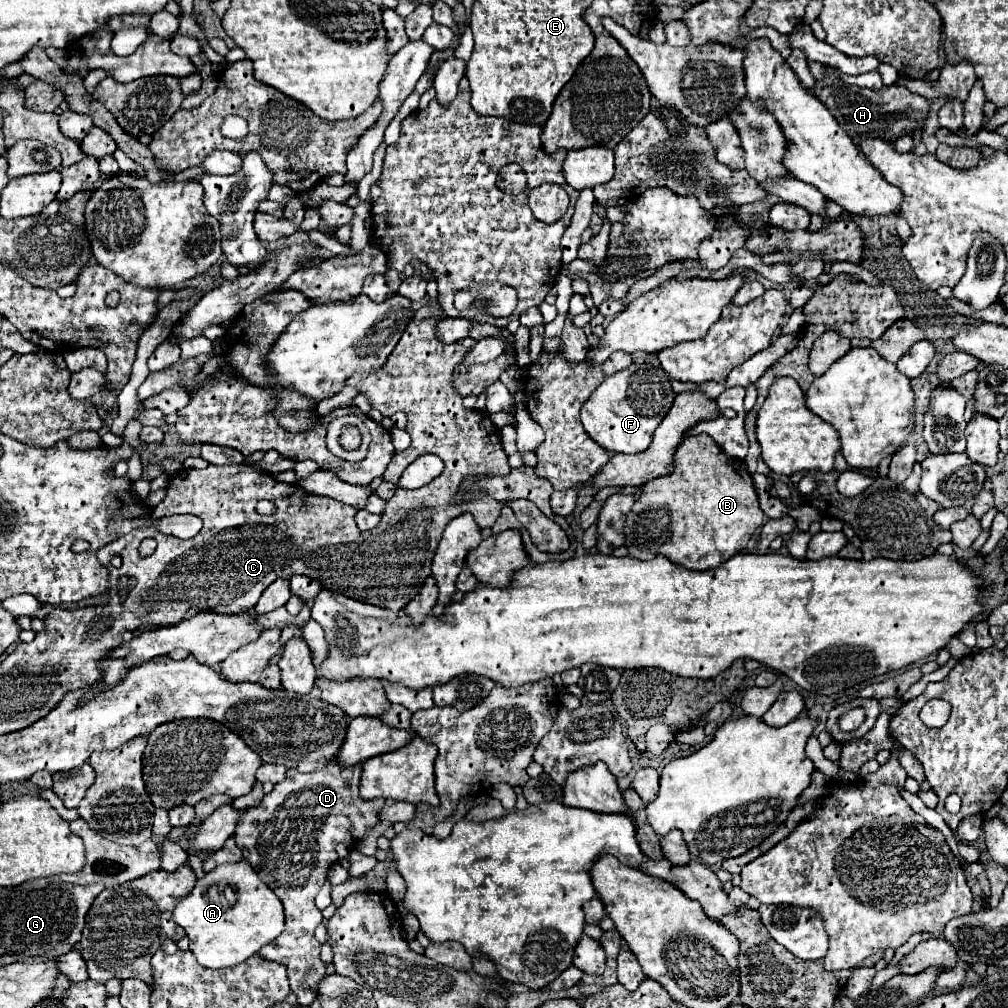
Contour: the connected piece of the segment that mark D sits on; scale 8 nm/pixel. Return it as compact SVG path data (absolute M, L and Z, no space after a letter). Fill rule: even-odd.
M329 763L311 773L289 769L285 781L277 783L257 807L241 811L233 835L243 857L285 907L285 931L271 945L265 945L259 957L287 967L291 993L299 1005L311 1005L315 1001L319 981L325 977L325 963L319 959L319 941L315 939L315 929L323 921L323 915L315 907L315 895L325 883L329 867L337 863L335 845L355 845L379 821L377 811L385 805L383 799L363 801L359 797L359 779L361 765L341 767Z

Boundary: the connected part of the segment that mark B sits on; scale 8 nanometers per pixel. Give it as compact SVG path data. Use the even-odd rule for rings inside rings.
M693 435L693 437L687 437L681 447L677 449L677 455L675 455L675 471L673 475L669 477L661 477L661 479L653 479L649 481L645 487L645 491L641 493L641 497L635 501L635 505L631 507L631 511L627 513L625 517L625 527L623 527L623 535L625 535L625 547L629 549L629 557L635 557L635 559L653 559L657 553L665 555L671 563L675 565L681 565L685 569L691 569L691 571L707 571L707 569L713 569L717 567L719 563L725 563L727 559L731 559L733 555L741 553L747 549L747 543L749 539L753 537L755 529L759 529L763 525L763 511L759 509L759 499L757 493L755 493L755 487L753 487L753 479L749 475L749 471L745 469L745 463L739 461L739 459L733 459L729 455L725 455L725 451L721 451L721 447L709 437L709 435Z

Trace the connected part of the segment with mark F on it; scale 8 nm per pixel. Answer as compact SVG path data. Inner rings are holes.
M631 363L629 369L605 379L581 407L581 423L589 437L613 453L641 453L651 445L653 433L675 401L669 375L649 363Z

